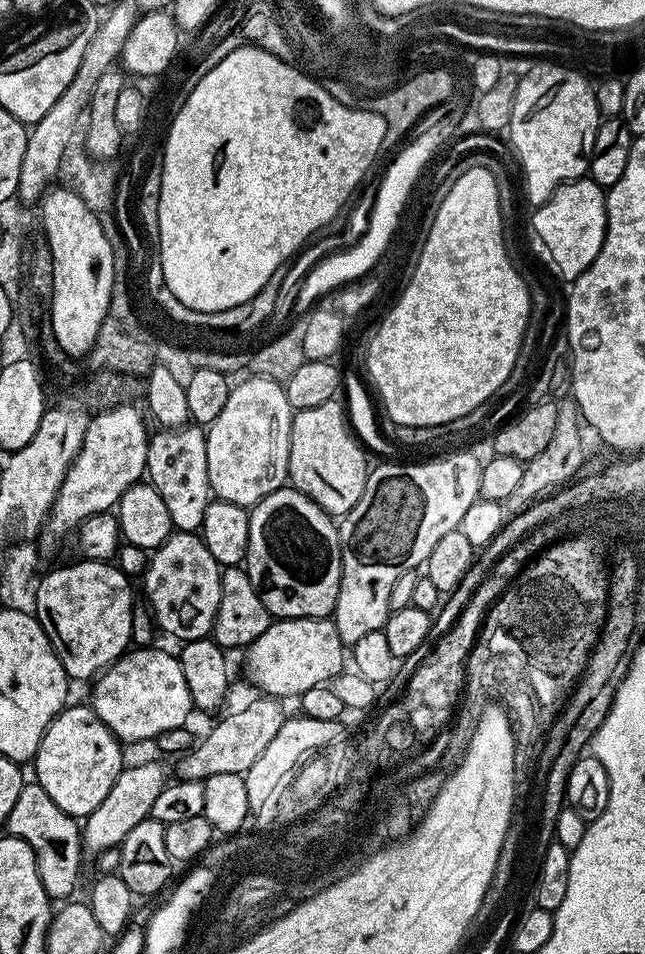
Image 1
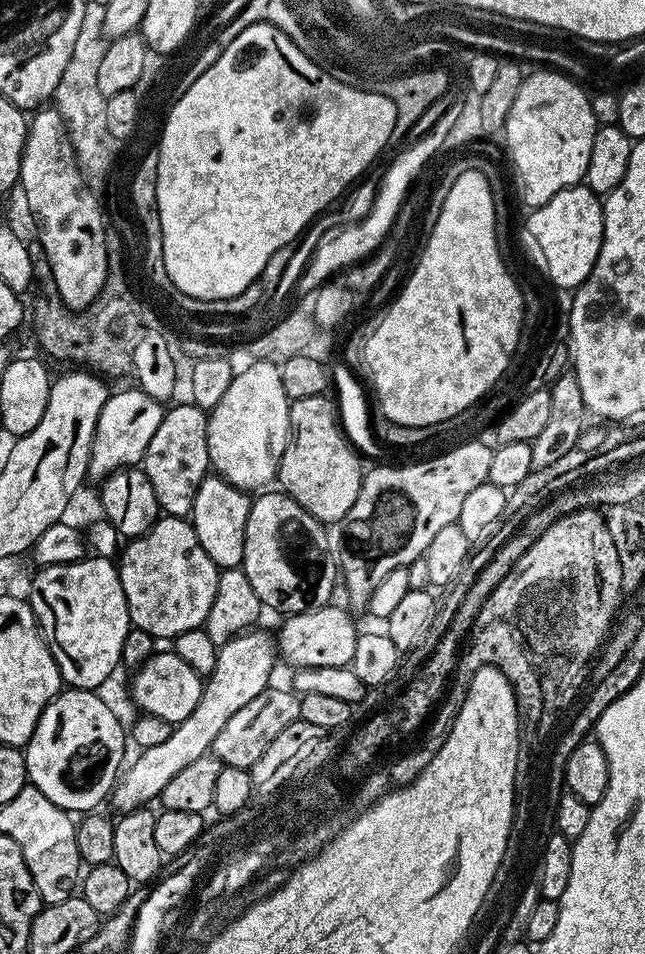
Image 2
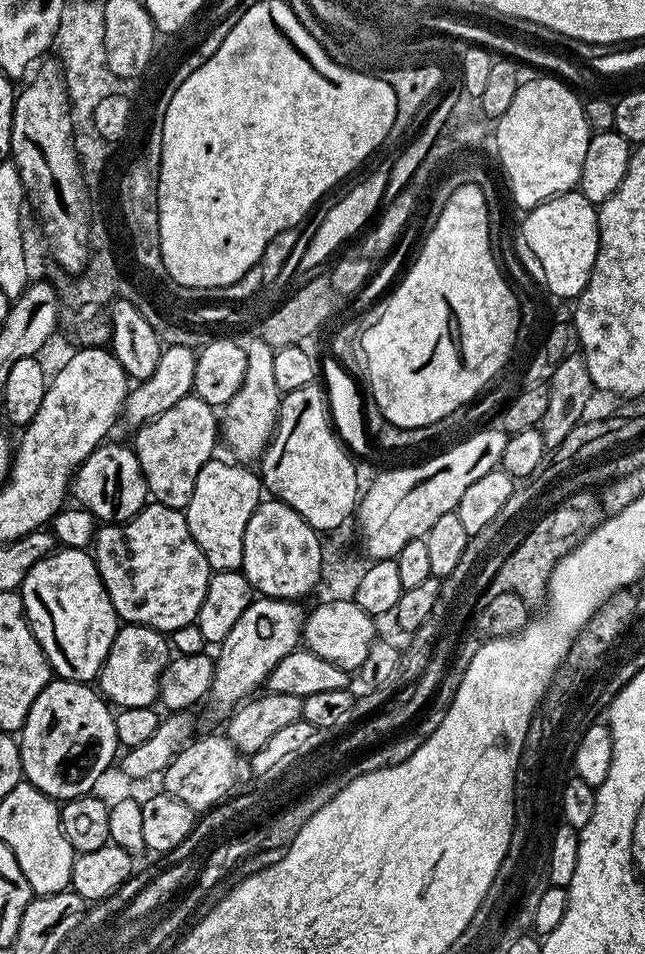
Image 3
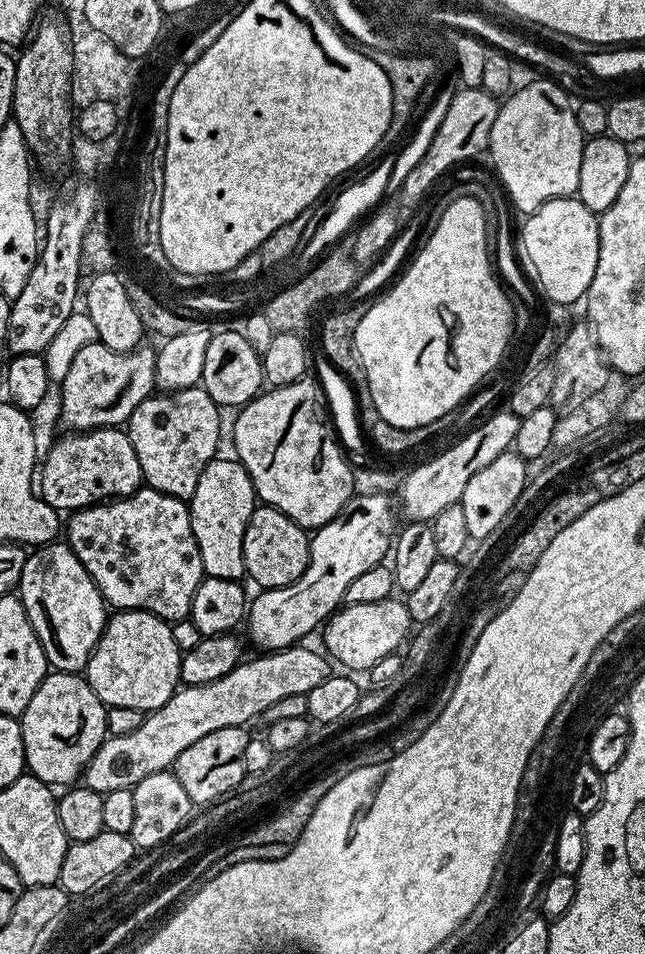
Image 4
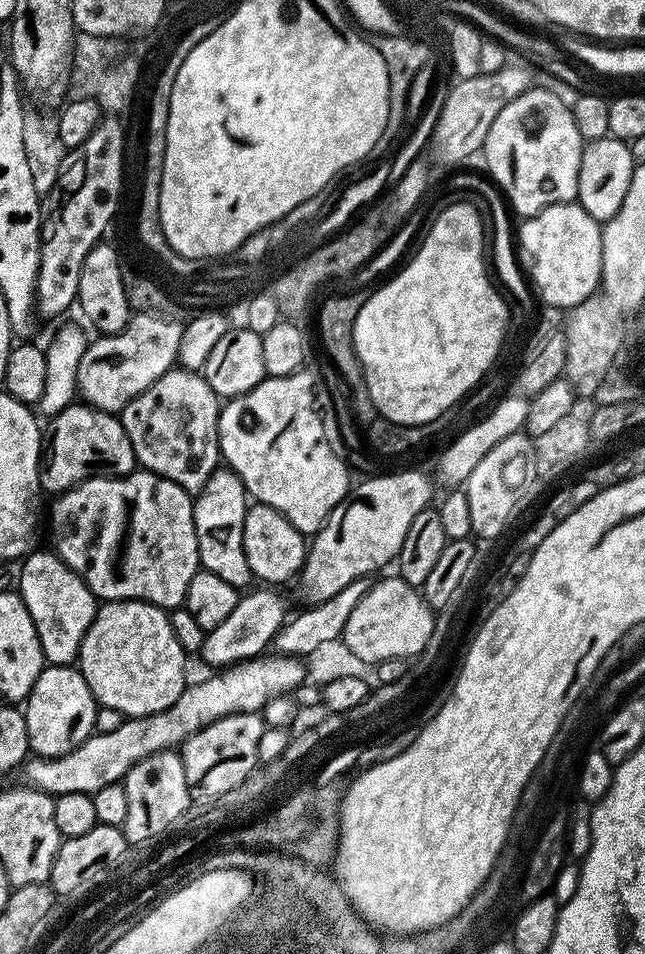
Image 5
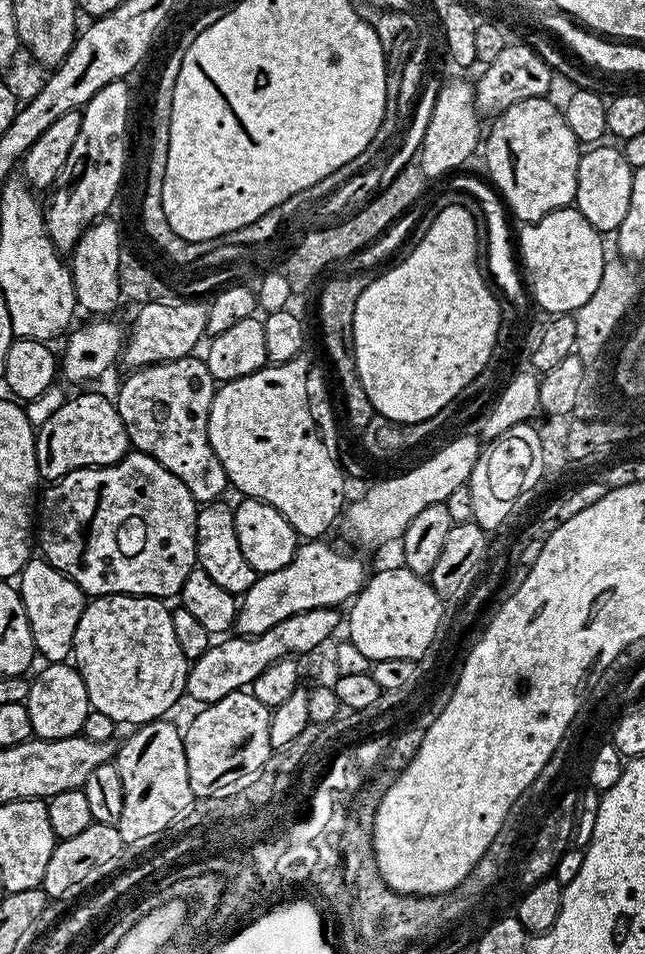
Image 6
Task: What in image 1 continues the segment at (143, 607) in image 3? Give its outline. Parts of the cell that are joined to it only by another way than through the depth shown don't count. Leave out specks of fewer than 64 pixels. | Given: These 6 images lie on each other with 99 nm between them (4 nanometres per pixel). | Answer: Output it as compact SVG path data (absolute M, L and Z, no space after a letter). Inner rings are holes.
M173 531L163 546L151 553L142 575L144 596L155 627L173 636L176 642L211 637L220 601L221 571L222 565L197 533Z

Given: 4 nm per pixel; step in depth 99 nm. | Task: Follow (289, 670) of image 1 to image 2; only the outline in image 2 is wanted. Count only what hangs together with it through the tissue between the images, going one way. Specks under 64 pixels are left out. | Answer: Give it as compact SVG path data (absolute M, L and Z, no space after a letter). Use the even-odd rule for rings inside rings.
M329 602L305 612L294 612L278 632L278 652L293 669L317 668L318 666L349 666L354 658L354 642L358 635L358 627L352 621L351 611L343 612Z

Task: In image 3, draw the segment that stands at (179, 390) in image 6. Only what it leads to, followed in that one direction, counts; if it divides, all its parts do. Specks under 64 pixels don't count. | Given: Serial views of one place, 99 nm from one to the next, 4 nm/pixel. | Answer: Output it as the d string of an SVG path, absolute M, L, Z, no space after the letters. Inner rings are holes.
M195 394L174 402L170 410L158 414L135 429L134 451L146 478L148 495L155 503L181 510L188 507L190 494L194 494L194 482L198 482L198 470L213 459L218 442L218 412Z

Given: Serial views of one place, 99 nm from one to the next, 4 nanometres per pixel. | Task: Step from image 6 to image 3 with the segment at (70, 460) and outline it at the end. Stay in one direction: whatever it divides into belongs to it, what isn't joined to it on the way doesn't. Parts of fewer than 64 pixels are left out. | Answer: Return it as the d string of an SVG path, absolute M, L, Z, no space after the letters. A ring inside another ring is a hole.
M105 442L87 456L76 469L70 485L74 496L77 496L79 507L88 509L97 521L104 524L125 524L134 518L145 504L149 503L146 478L138 462L135 451L124 444Z

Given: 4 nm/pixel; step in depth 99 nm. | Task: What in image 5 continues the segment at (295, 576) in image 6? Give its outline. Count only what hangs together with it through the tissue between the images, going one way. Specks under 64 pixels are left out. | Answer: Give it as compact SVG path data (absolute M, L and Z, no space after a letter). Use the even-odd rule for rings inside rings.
M245 591L241 595L238 606L234 606L234 610L226 618L226 622L214 626L214 630L206 633L198 656L199 659L204 659L212 667L212 670L230 668L233 664L242 664L245 660L254 660L257 656L267 653L270 645L276 639L276 633L279 632L289 615L283 598L276 593L279 591L252 591Z

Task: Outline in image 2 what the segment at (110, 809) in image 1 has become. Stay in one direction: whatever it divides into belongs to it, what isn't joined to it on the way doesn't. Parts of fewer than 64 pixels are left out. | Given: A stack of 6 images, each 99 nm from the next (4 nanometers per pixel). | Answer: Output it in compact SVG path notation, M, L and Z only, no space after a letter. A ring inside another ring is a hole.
M256 631L242 632L230 642L219 645L216 665L207 677L204 697L198 702L198 706L194 706L194 714L175 725L170 738L158 746L143 749L139 753L141 756L123 769L110 797L110 804L117 808L117 813L132 812L136 808L151 805L160 797L162 790L166 790L166 782L170 782L170 778L175 778L184 767L190 766L190 762L198 762L198 758L211 753L214 738L218 738L226 721L236 711L242 710L246 702L258 698L258 694L269 687L272 667L276 660L278 664L278 644L273 633L271 636L268 632Z

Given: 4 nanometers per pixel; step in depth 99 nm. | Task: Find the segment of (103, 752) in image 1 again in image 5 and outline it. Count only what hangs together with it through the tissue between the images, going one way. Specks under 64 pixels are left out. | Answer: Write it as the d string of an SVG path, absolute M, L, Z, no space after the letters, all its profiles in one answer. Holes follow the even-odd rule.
M66 664L45 667L38 682L34 682L23 709L29 749L40 758L70 754L70 750L82 746L82 742L96 732L97 709L98 703L79 667Z

